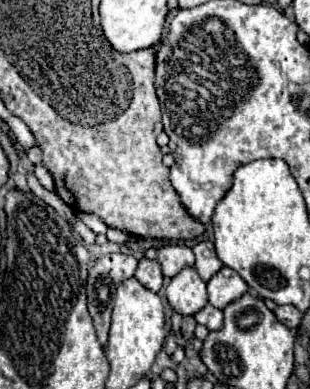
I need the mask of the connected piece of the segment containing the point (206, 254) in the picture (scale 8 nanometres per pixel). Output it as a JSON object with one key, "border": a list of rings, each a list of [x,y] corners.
{"border":[[[210,240],[206,242],[198,242],[194,248],[194,254],[196,254],[196,268],[198,268],[198,274],[204,282],[210,280],[210,276],[214,276],[214,272],[218,272],[224,264],[220,262],[220,258],[216,256],[216,248]]]}

